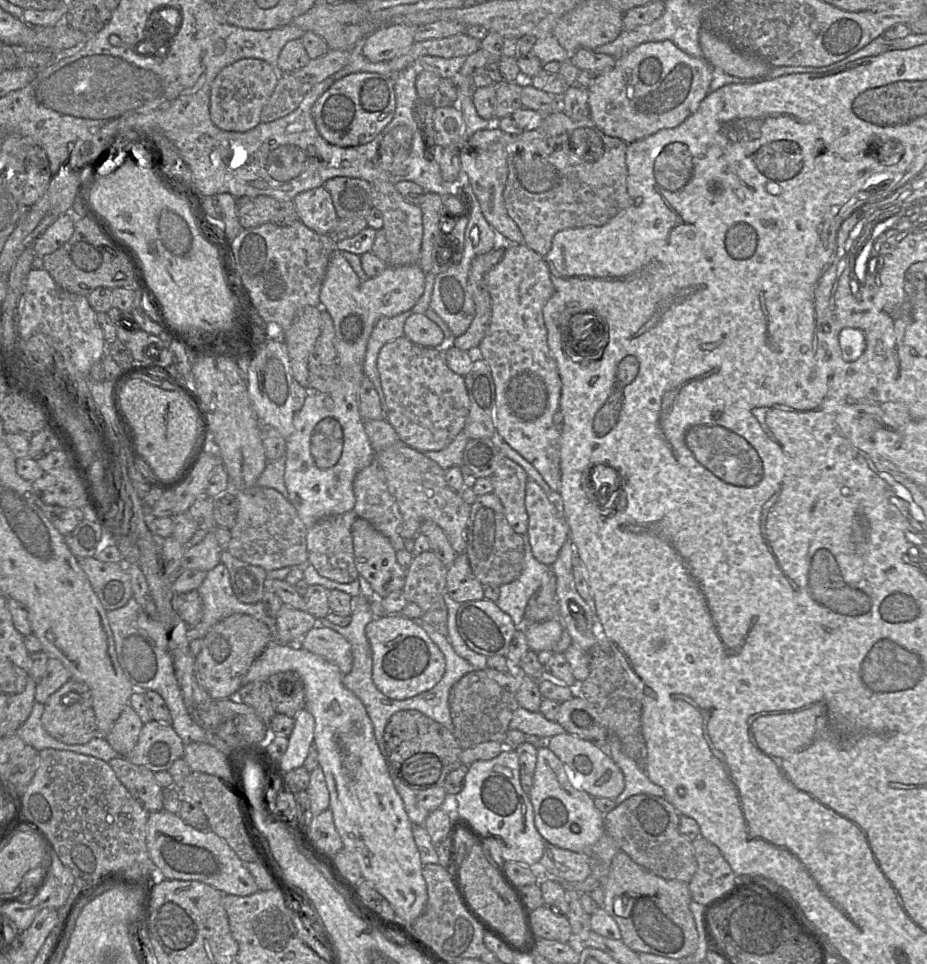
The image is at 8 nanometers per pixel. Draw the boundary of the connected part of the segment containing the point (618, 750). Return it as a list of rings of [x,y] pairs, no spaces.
[[[608,735],[606,751],[624,775],[625,787],[623,792],[614,800],[616,806],[638,794],[665,797],[664,790],[653,783],[646,772],[623,753],[620,741],[616,736]]]

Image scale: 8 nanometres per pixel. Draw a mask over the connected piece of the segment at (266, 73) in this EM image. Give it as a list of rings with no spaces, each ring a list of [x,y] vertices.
[[[241,59],[224,67],[215,77],[210,94],[210,117],[223,131],[246,132],[259,123],[263,107],[271,97],[279,80],[274,66],[259,59]]]

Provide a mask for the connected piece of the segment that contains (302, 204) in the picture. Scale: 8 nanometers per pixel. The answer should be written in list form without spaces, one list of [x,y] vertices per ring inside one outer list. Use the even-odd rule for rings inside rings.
[[[322,186],[300,192],[292,201],[299,221],[318,234],[328,234],[339,220],[331,196]]]

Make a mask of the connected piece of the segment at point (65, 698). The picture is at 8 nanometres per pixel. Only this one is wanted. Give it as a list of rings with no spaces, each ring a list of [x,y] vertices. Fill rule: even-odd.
[[[69,680],[54,692],[44,704],[41,717],[44,729],[58,741],[69,745],[82,745],[98,737],[92,693],[83,682]]]

